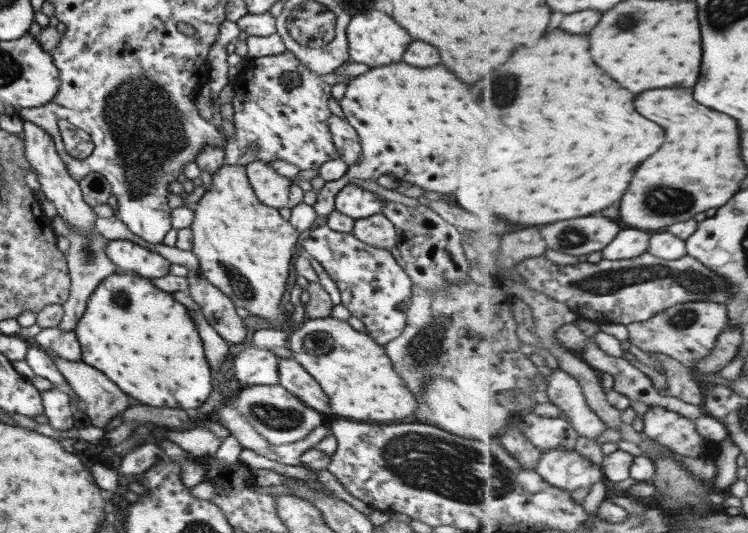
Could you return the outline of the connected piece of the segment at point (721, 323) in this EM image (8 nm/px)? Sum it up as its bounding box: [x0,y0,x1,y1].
[626,301,730,370]

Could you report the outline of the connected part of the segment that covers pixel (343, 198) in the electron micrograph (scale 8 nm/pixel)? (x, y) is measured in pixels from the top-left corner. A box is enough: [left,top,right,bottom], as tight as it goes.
[334,184,384,220]

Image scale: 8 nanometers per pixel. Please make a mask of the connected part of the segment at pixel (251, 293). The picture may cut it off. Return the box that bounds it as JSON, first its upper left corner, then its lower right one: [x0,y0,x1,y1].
[188,164,298,328]

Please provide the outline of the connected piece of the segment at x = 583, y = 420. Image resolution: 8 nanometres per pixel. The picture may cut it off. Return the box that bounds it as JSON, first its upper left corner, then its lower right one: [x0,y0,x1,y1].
[545,369,601,438]

